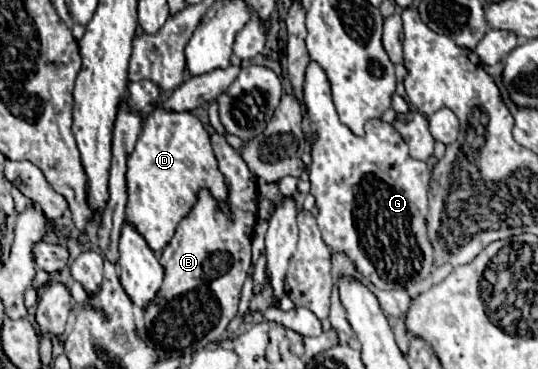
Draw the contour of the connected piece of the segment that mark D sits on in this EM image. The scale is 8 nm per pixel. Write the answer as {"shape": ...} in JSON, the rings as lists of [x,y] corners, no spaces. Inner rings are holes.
{"shape":[[[157,108],[143,122],[131,160],[127,160],[127,220],[139,228],[151,250],[163,250],[173,238],[177,224],[195,206],[201,188],[207,188],[225,210],[229,188],[217,168],[207,130],[191,112],[163,112]]]}

